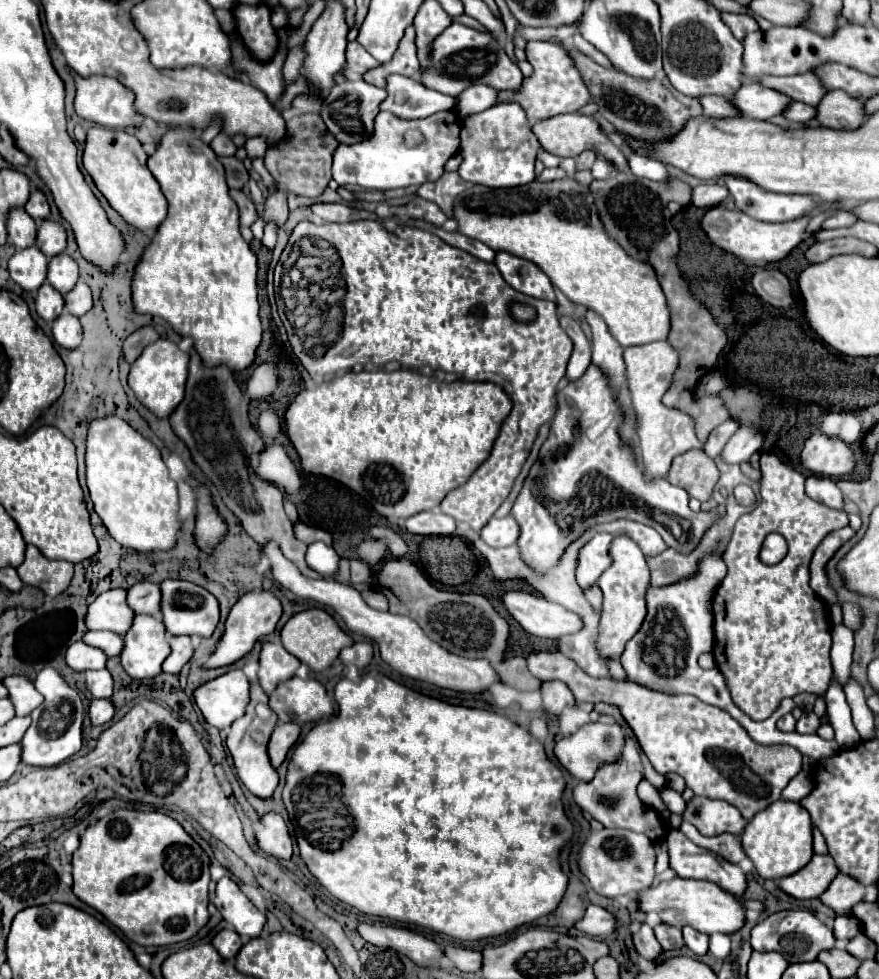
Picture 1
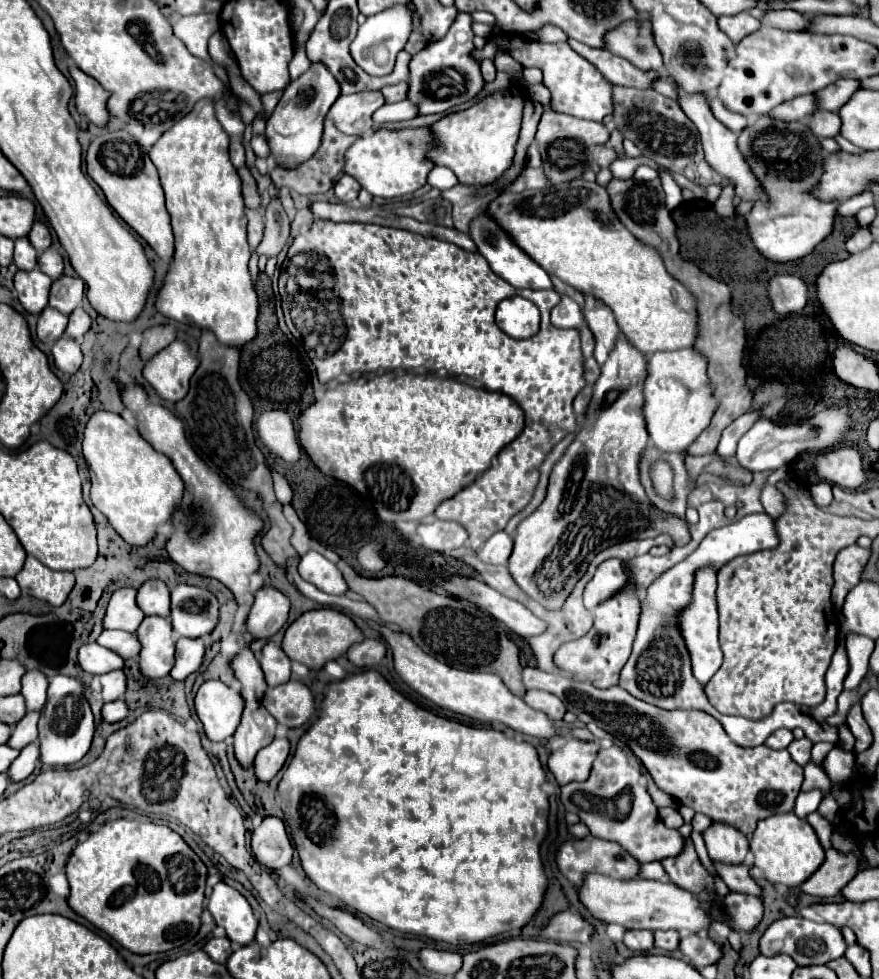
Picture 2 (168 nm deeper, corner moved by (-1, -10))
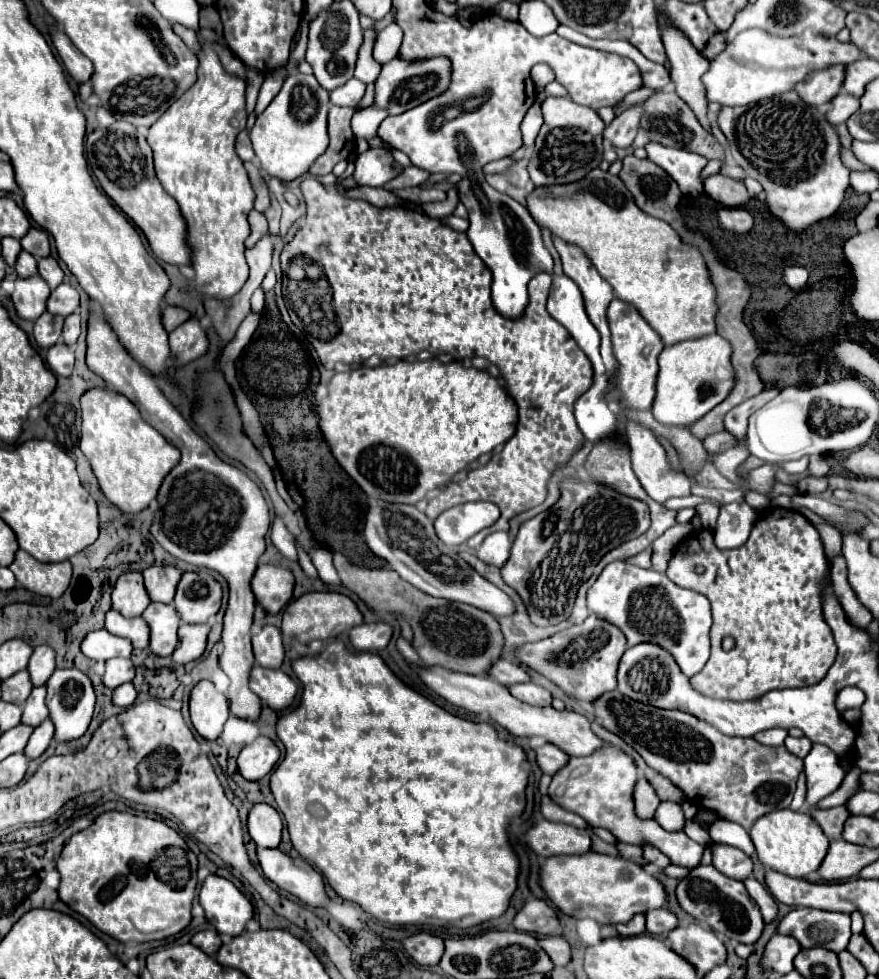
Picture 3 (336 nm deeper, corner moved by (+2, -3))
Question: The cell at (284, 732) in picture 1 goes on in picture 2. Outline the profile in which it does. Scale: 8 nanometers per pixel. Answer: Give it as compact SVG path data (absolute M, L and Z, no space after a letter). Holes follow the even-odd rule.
M275 738L267 748L263 748L255 756L253 772L255 772L257 780L269 782L283 768L287 756L289 756L289 740L287 738Z

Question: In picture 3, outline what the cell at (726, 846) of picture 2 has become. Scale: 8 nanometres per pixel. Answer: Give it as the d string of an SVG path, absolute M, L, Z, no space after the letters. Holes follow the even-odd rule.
M712 843L710 849L712 849L712 865L720 869L720 873L736 877L738 881L750 877L752 859L742 849L724 843Z

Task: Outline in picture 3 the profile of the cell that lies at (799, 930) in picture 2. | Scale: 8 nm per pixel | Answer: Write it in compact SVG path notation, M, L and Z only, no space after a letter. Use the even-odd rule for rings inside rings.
M802 907L790 911L778 923L776 933L794 937L802 949L824 947L838 953L850 939L850 915Z

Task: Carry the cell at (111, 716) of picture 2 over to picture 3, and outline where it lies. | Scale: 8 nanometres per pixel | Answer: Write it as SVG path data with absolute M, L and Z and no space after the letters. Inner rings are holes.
M124 683L120 687L114 689L112 693L112 703L118 707L130 707L136 701L136 689L132 687L132 683Z

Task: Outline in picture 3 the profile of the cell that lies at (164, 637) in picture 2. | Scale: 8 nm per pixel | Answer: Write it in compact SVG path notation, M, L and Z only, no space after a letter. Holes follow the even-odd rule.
M150 603L142 613L142 619L150 627L150 651L156 657L170 657L178 643L178 625L180 619L170 605Z

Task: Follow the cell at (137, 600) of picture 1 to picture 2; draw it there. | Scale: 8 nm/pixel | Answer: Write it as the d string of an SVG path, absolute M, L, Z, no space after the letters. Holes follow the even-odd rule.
M147 580L137 594L137 606L147 614L169 618L169 588L163 580Z

